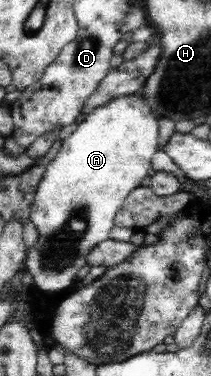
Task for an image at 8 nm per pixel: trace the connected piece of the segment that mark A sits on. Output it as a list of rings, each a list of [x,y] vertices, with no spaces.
[[[142,89],[136,90],[132,95],[124,95],[104,107],[94,109],[72,135],[62,141],[62,148],[56,158],[46,162],[47,171],[36,187],[28,217],[36,225],[40,239],[38,245],[26,253],[23,277],[26,287],[32,285],[39,293],[62,293],[62,289],[70,289],[74,275],[82,265],[86,265],[88,253],[98,243],[109,239],[109,233],[115,225],[115,215],[123,206],[123,201],[132,190],[142,186],[151,167],[152,157],[159,151],[159,119],[152,114],[150,107],[141,98],[142,95]]]

